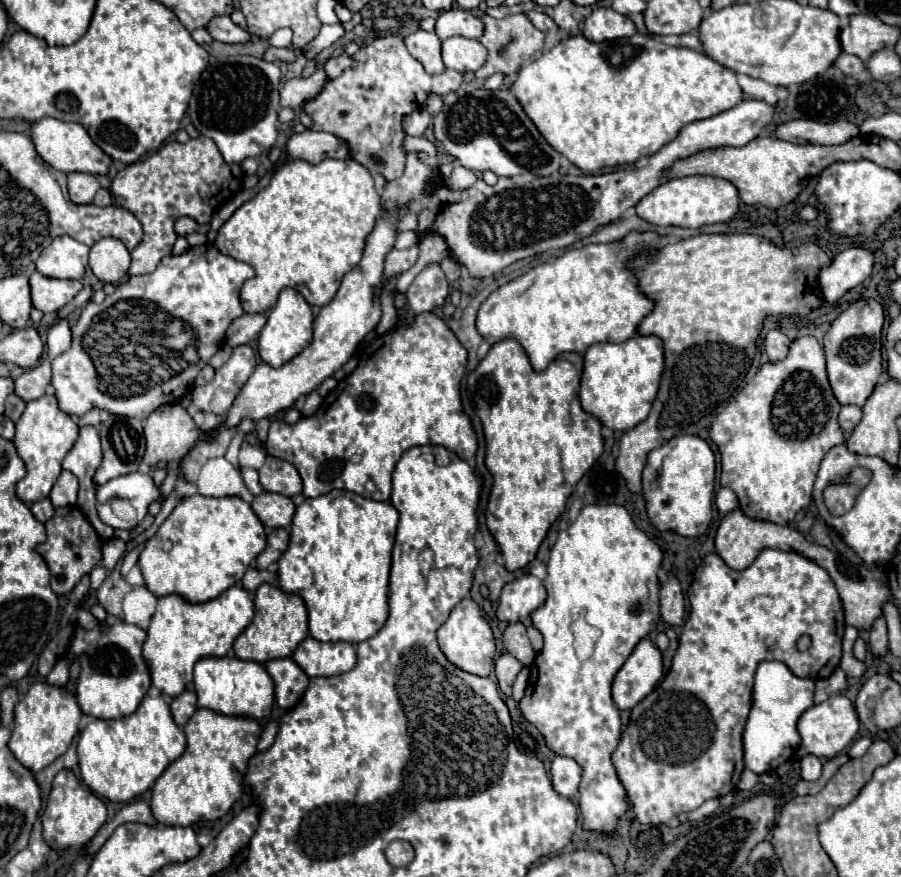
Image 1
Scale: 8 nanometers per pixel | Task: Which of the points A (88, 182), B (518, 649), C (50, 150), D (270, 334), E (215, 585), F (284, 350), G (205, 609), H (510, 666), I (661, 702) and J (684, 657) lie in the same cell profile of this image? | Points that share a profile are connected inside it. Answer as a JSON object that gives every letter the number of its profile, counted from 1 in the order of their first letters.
{"A":1,"B":2,"C":3,"D":4,"E":5,"F":4,"G":6,"H":7,"I":8,"J":8}

